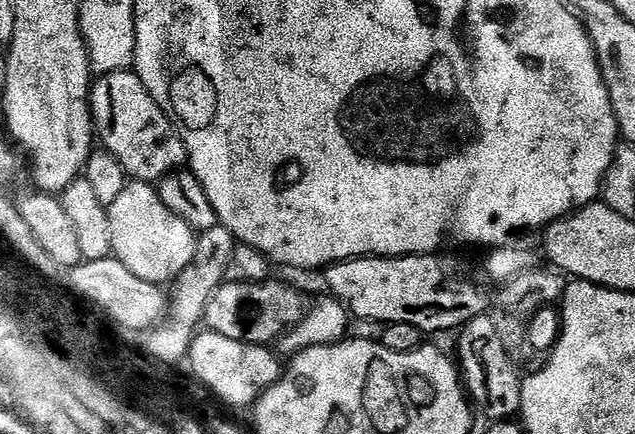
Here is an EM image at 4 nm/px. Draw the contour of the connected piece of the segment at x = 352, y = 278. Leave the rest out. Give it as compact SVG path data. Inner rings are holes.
M443 253L407 254L405 258L351 258L335 262L323 271L327 293L347 308L352 318L369 318L375 322L414 324L425 332L452 330L463 327L472 318L485 313L484 290L460 258L444 258Z

